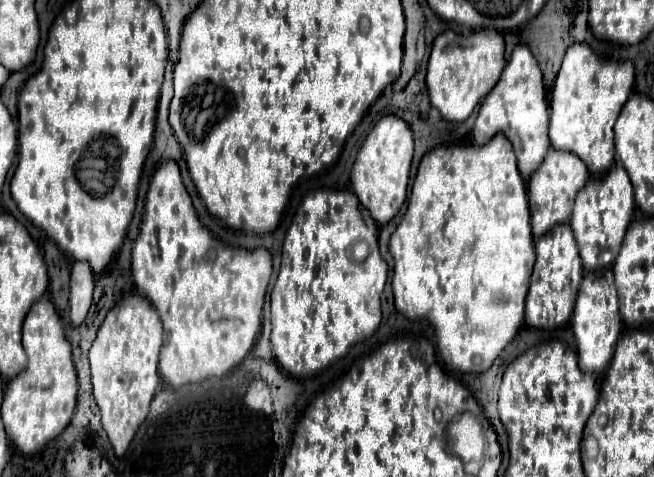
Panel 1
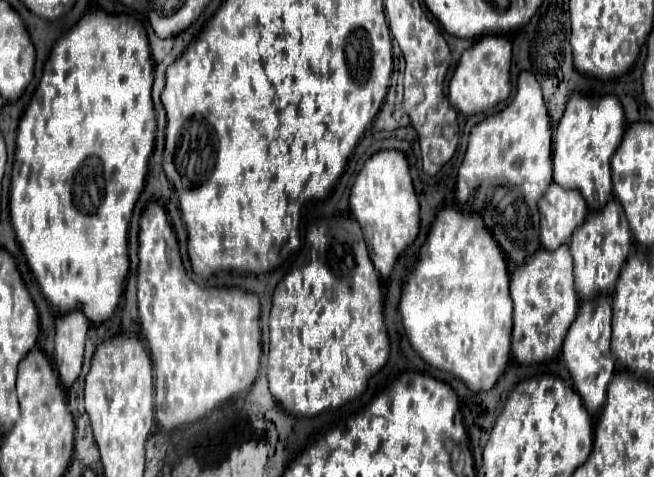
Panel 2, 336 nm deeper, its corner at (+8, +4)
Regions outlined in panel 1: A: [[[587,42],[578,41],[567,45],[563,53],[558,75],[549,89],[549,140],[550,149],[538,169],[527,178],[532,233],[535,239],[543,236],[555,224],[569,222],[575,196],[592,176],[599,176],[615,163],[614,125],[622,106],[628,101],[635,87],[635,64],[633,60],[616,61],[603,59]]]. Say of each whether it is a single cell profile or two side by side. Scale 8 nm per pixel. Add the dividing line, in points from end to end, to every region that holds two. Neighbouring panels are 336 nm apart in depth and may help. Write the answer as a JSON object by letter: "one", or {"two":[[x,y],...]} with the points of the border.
{"A":{"two":[[551,145],[558,149],[573,151],[592,175]]}}

